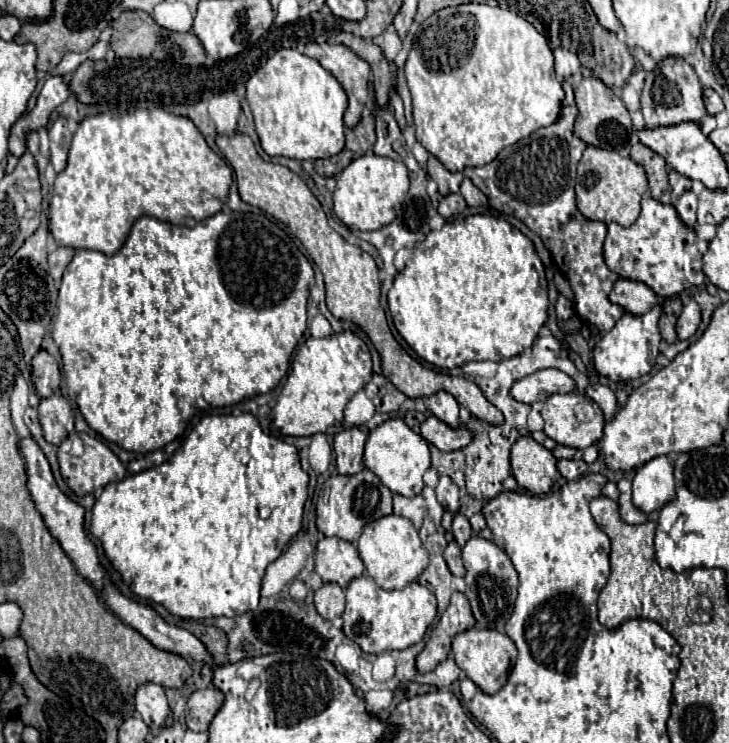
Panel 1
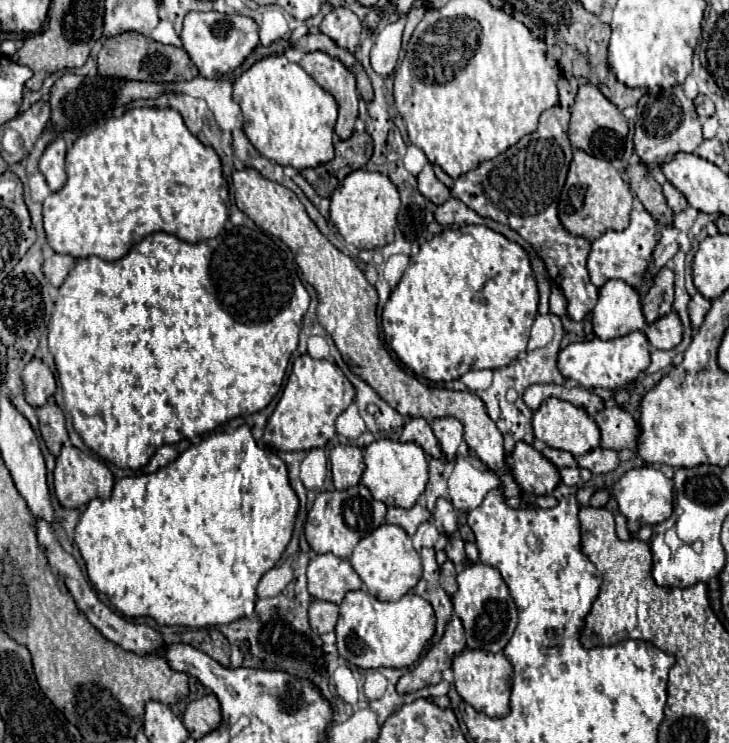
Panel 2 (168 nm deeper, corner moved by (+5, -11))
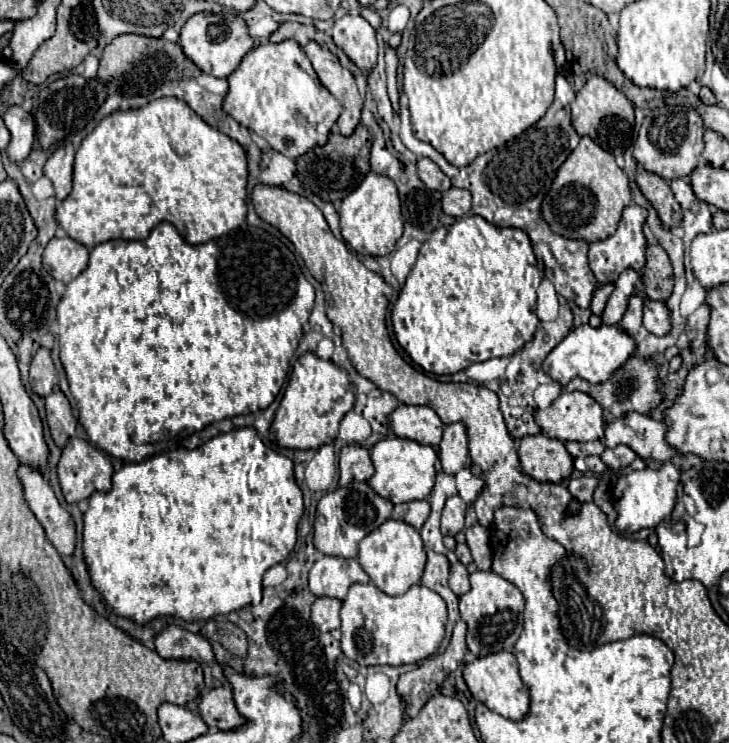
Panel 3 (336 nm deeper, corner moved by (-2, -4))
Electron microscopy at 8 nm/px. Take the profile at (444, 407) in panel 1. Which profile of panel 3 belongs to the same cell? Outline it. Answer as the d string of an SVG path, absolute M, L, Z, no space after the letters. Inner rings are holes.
M461 422L449 424L443 430L443 440L439 444L441 468L447 474L457 474L467 464L467 432Z

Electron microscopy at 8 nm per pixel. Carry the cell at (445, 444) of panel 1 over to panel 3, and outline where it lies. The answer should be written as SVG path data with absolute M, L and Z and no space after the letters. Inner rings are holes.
M401 404L391 412L389 428L395 436L415 440L419 444L439 444L443 434L443 422L439 420L437 412L429 406L407 406Z

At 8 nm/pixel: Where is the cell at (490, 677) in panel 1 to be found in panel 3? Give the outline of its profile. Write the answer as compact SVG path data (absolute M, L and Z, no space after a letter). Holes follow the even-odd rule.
M497 652L497 654L489 654L485 658L477 658L475 662L465 666L463 678L465 678L473 698L477 702L485 704L489 710L501 714L503 718L515 720L515 722L523 720L527 716L529 704L531 704L531 694L519 676L517 660L511 652Z

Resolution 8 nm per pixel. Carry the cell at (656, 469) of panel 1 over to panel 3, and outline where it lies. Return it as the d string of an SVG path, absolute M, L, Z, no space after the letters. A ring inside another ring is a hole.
M665 462L659 468L645 468L639 472L629 472L625 476L619 476L617 482L611 488L611 496L613 496L613 508L617 510L617 520L615 520L615 528L619 534L633 534L639 532L643 528L655 528L661 522L671 524L671 528L675 528L677 534L685 532L685 522L673 522L671 514L677 502L677 486L679 486L679 468L675 468L671 462Z

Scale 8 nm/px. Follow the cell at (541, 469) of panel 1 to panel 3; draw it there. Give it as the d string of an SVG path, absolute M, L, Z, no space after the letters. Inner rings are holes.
M543 434L521 438L521 444L519 444L519 462L521 462L523 472L527 476L535 478L537 482L555 482L557 484L557 482L563 482L573 472L573 458L567 452L565 444L561 440L553 440L553 438L547 438Z

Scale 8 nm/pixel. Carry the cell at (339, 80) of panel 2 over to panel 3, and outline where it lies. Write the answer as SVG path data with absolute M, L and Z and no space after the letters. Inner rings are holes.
M309 42L305 46L305 54L311 60L321 84L343 106L337 126L343 136L349 136L355 130L355 126L359 124L361 110L363 110L363 100L359 96L353 74L339 64L335 54L331 54L327 48L321 48L317 42Z

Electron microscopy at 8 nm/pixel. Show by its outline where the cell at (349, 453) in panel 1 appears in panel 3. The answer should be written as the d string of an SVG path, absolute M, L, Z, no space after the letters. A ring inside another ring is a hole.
M359 444L343 446L339 454L339 486L349 484L351 480L367 482L373 476L373 462L369 450Z

